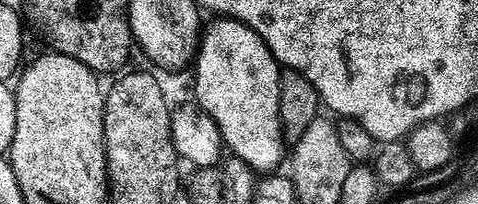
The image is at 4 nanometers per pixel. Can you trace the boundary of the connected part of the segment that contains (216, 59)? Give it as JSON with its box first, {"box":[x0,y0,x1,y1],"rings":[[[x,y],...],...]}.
{"box":[192,17,284,173],"rings":[[[218,17],[213,20],[215,23],[205,28],[201,32],[200,42],[196,47],[196,62],[193,64],[192,72],[194,71],[194,95],[193,98],[196,100],[197,106],[201,112],[206,114],[208,118],[216,123],[221,135],[221,142],[224,144],[225,150],[233,156],[235,159],[244,161],[250,167],[250,170],[255,173],[274,173],[279,170],[278,167],[283,166],[284,163],[284,151],[282,155],[282,147],[284,148],[284,136],[282,134],[282,122],[278,114],[280,113],[280,89],[278,88],[278,77],[280,74],[280,64],[275,59],[272,52],[268,49],[268,45],[262,38],[260,38],[253,29],[250,28],[246,23],[241,23],[235,19],[227,19],[225,17]]]}

